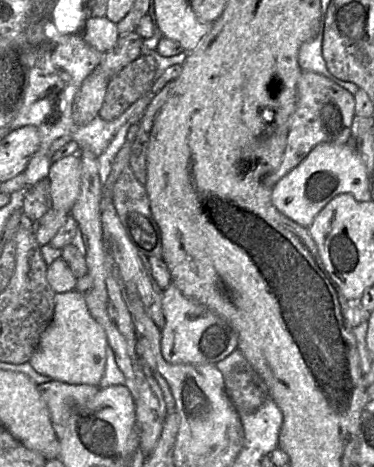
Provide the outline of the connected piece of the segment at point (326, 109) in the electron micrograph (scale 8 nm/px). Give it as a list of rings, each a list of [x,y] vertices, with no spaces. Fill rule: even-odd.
[[[309,71],[302,72],[297,90],[296,109],[290,121],[281,163],[263,179],[263,183],[269,187],[274,187],[283,176],[296,168],[316,145],[348,144],[352,138],[351,127],[356,116],[354,94],[327,77]]]

